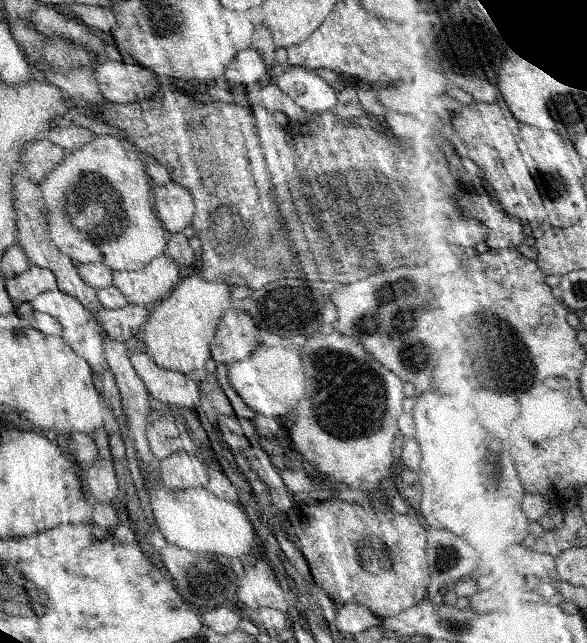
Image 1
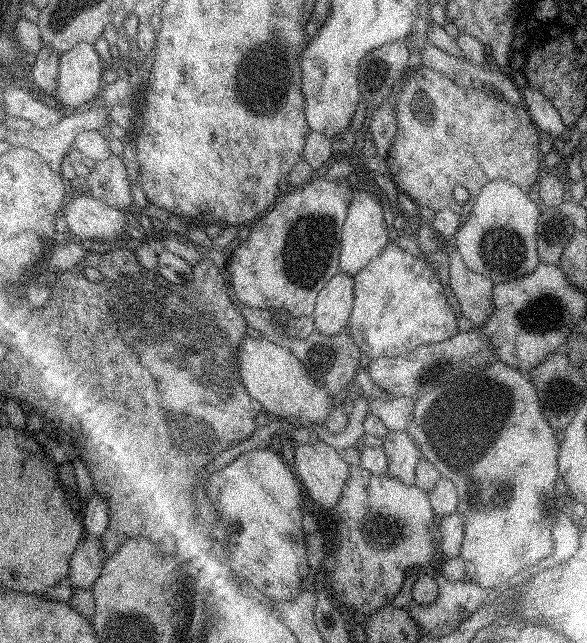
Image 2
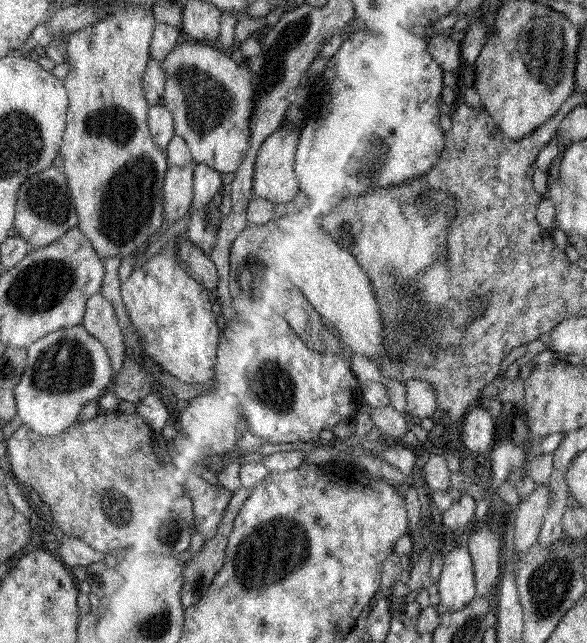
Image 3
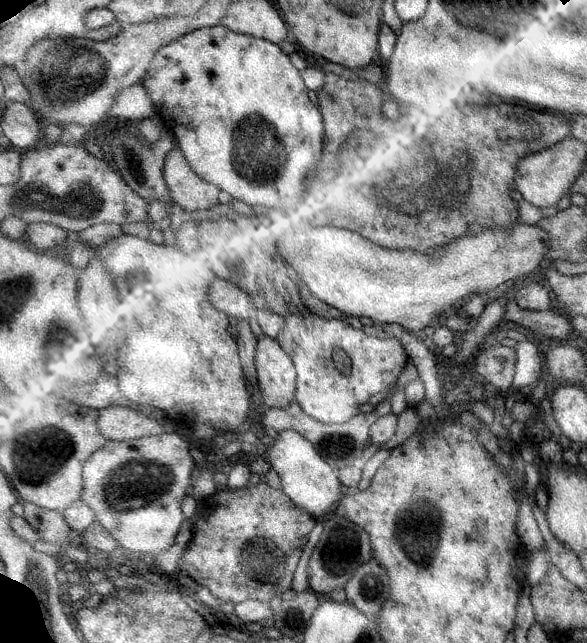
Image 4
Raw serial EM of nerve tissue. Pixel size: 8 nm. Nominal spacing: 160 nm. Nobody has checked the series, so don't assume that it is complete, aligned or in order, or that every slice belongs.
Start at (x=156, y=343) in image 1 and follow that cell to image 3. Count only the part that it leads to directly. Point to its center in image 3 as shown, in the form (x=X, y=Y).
(x=332, y=283)

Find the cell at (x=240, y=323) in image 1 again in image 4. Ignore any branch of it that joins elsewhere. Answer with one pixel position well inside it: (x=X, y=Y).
(x=276, y=371)

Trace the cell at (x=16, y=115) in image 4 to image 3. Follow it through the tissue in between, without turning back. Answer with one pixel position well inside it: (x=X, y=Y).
(x=201, y=22)

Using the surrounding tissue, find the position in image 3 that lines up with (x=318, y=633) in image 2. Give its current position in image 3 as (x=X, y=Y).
(x=337, y=21)

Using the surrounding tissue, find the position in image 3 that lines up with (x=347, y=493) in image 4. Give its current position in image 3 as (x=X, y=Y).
(x=234, y=484)

